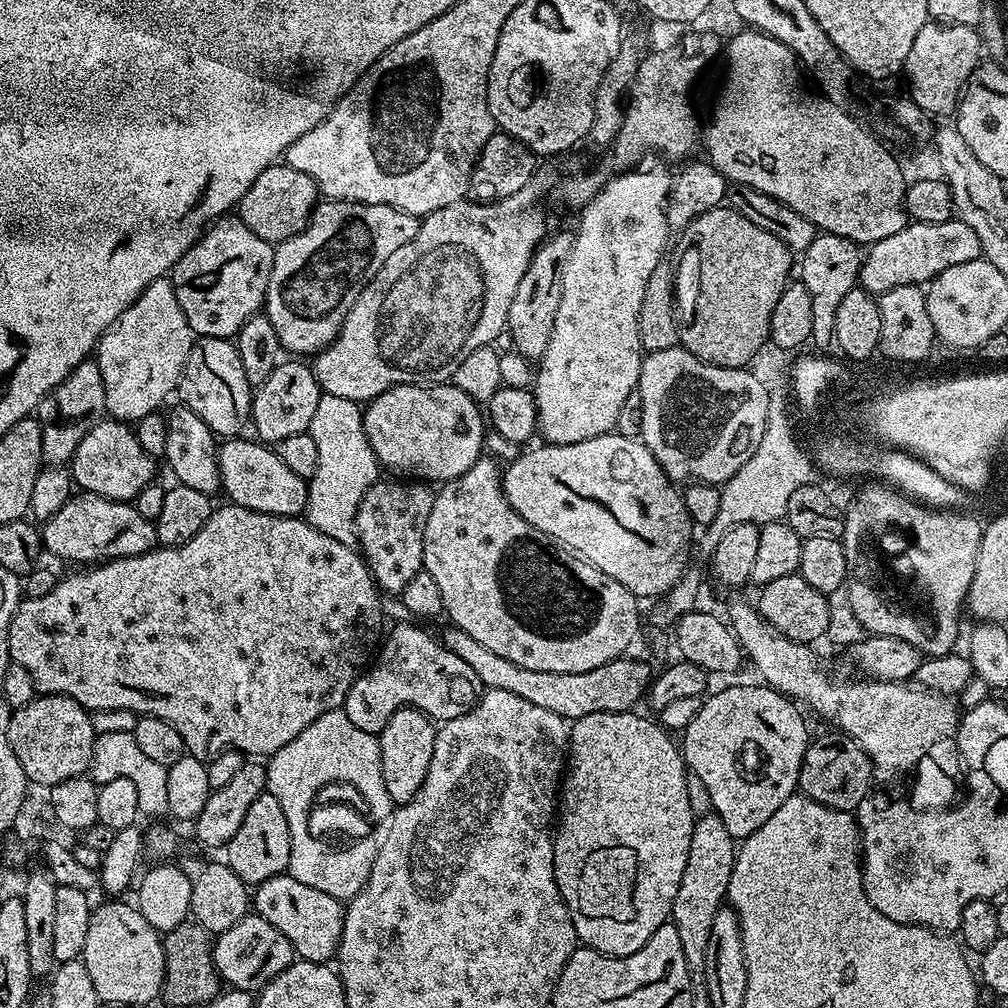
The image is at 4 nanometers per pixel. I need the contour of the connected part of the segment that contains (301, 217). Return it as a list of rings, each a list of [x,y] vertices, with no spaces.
[[[277,162],[262,170],[262,174],[254,178],[250,190],[242,194],[238,215],[242,223],[258,234],[258,238],[275,246],[298,234],[309,224],[317,203],[318,189],[314,178],[310,178],[310,174],[302,174],[302,170],[294,170],[289,164]]]

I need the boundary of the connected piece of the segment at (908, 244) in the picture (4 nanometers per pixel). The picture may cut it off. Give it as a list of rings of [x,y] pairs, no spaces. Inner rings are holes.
[[[953,218],[946,222],[934,222],[933,224],[909,222],[904,225],[902,230],[898,230],[898,234],[874,242],[863,253],[858,284],[859,287],[873,294],[885,292],[894,286],[906,286],[907,284],[924,286],[938,274],[942,274],[942,270],[950,270],[950,266],[958,266],[962,262],[974,262],[981,259],[981,256],[982,242],[978,238],[978,234],[974,234],[971,226],[966,226],[966,222],[962,222],[959,218]]]

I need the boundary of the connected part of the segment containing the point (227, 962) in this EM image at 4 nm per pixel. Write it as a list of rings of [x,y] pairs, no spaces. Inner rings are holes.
[[[249,914],[243,916],[230,930],[219,933],[212,946],[214,966],[221,981],[229,989],[237,988],[243,992],[259,993],[262,987],[282,971],[291,966],[294,953],[286,934],[274,930],[266,918]]]

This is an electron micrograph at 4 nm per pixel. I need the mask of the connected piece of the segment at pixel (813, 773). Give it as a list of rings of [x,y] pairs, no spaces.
[[[832,730],[829,731],[829,733],[829,736],[820,736],[817,740],[815,737],[815,739],[809,743],[806,754],[802,758],[798,788],[803,795],[809,796],[814,802],[830,806],[834,810],[855,813],[858,805],[870,794],[871,788],[868,787],[872,784],[874,765],[871,758],[864,753],[862,746],[857,740],[852,740],[839,730]]]

